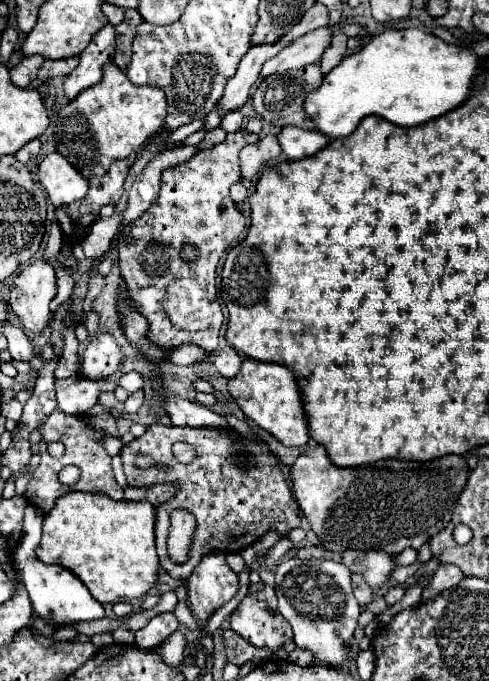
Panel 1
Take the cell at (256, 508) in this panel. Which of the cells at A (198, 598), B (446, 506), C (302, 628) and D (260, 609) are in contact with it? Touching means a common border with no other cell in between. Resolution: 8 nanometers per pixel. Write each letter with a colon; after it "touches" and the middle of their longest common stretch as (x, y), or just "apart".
A: touches (201, 558)
B: touches (295, 499)
C: apart
D: apart

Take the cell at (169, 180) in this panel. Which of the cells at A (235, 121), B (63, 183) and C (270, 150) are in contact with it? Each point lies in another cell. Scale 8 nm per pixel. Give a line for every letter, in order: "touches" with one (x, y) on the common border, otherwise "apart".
A: touches (236, 130)
B: apart
C: touches (239, 154)

